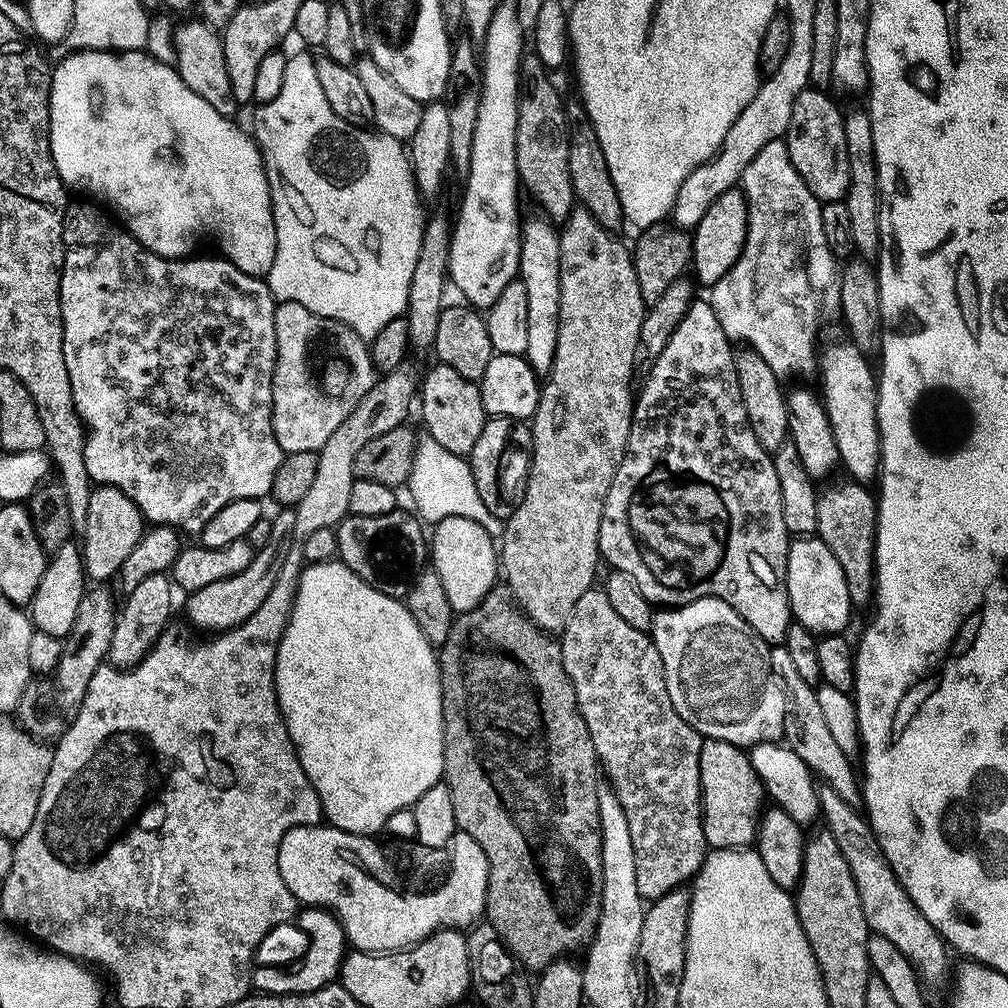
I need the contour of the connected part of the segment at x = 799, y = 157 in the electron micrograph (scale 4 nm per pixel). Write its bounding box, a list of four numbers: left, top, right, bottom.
[786,90,852,205]

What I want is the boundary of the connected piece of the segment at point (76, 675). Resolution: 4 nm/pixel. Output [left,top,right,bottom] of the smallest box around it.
[18,584,118,742]

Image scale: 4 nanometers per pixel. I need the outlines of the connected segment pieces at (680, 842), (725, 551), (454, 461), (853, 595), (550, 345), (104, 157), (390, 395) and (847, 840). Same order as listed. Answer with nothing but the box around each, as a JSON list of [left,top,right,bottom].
[[560,590,710,902],[600,302,794,646],[406,438,505,538],[818,482,878,609],[519,219,562,374],[52,50,278,278],[294,366,418,538],[819,787,954,986]]

